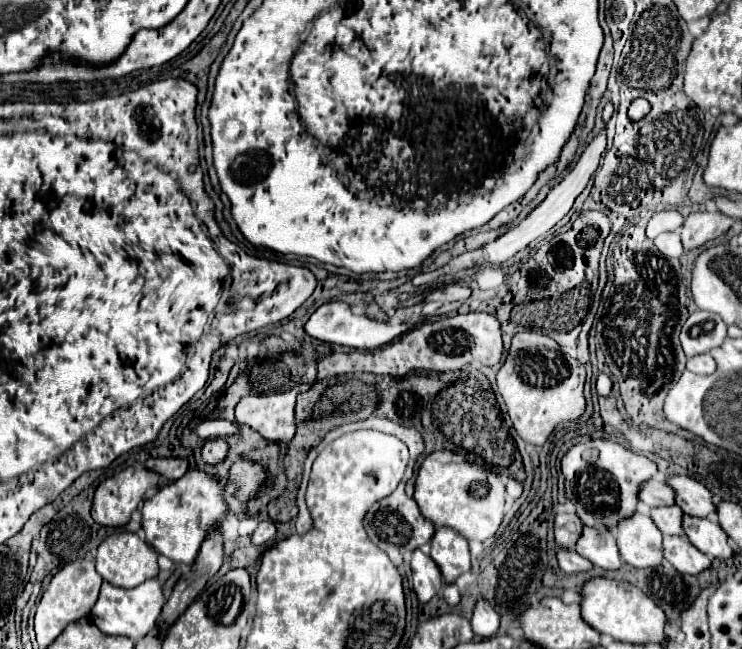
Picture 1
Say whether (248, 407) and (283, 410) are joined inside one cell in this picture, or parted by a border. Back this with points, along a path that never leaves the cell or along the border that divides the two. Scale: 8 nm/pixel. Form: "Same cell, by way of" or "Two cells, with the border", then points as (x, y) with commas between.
Same cell, by way of (265, 412)

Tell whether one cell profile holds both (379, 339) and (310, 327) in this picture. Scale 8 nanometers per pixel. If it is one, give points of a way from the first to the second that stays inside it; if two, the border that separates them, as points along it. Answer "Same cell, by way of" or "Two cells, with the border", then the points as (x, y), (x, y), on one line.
Same cell, by way of (361, 337)

